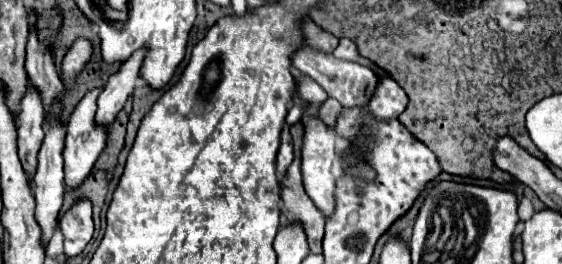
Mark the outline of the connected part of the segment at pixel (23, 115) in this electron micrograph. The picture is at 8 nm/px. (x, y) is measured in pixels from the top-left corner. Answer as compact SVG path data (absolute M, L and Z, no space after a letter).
M28 86L28 92L20 102L20 114L18 114L18 158L30 182L32 176L36 174L38 150L44 140L42 126L44 126L44 108L40 104L40 96L36 88Z

